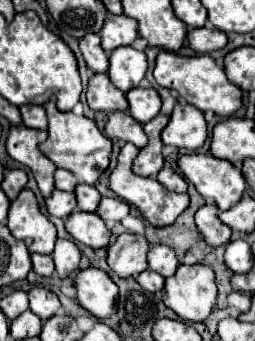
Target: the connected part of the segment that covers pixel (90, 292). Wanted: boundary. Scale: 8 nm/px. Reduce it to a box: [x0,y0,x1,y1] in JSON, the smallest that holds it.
[75,268,117,318]

